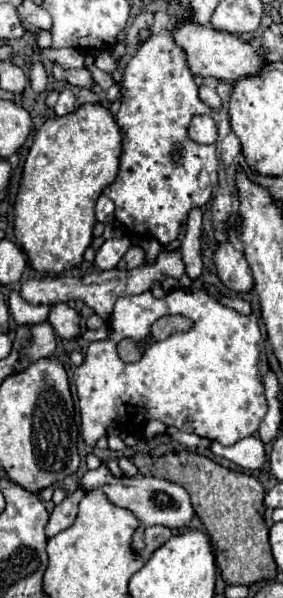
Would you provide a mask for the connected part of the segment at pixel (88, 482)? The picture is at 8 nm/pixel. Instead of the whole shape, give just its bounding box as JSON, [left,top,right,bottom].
[80,466,196,528]

